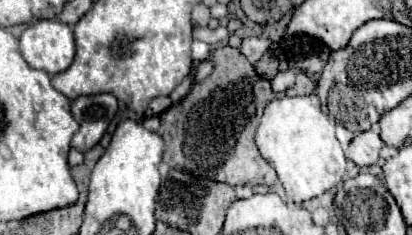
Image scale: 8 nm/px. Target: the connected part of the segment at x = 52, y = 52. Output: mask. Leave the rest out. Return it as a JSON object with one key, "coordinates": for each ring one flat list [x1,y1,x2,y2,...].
{"coordinates":[[36,20,20,36,20,54,28,62,30,68,44,70,50,76,64,72,72,64,76,54,72,28,68,24,62,24,60,20]]}

